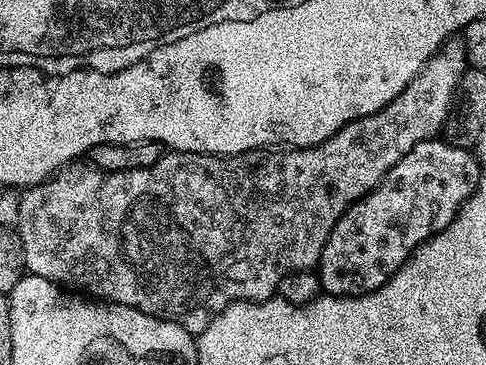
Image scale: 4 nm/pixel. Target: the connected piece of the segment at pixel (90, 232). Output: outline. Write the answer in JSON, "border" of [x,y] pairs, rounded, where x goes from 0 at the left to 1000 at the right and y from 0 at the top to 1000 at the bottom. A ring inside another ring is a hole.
{"border":[[[951,90],[930,93],[907,121],[903,145],[895,148],[850,208],[850,219],[792,296],[767,307],[749,323],[726,329],[710,340],[677,384],[650,400],[599,405],[584,416],[574,405],[543,405],[539,411],[508,411],[502,422],[372,422],[366,416],[337,419],[307,460],[282,460],[257,471],[216,471],[181,449],[171,438],[156,438],[126,466],[115,466],[103,488],[95,488],[80,510],[53,512],[39,537],[39,603],[35,627],[39,655],[47,671],[47,726],[53,748],[74,751],[103,773],[119,773],[132,789],[154,800],[169,800],[195,822],[239,827],[282,844],[300,860],[337,871],[350,882],[372,888],[387,910],[409,918],[475,827],[543,827],[564,814],[574,792],[574,773],[588,751],[607,740],[638,740],[654,732],[656,704],[677,658],[677,636],[693,614],[693,603],[739,542],[751,540],[761,521],[770,521],[825,438],[860,395],[893,381],[909,359],[920,323],[928,315],[928,296],[944,241],[944,222],[959,192],[965,189],[961,134]]]}

